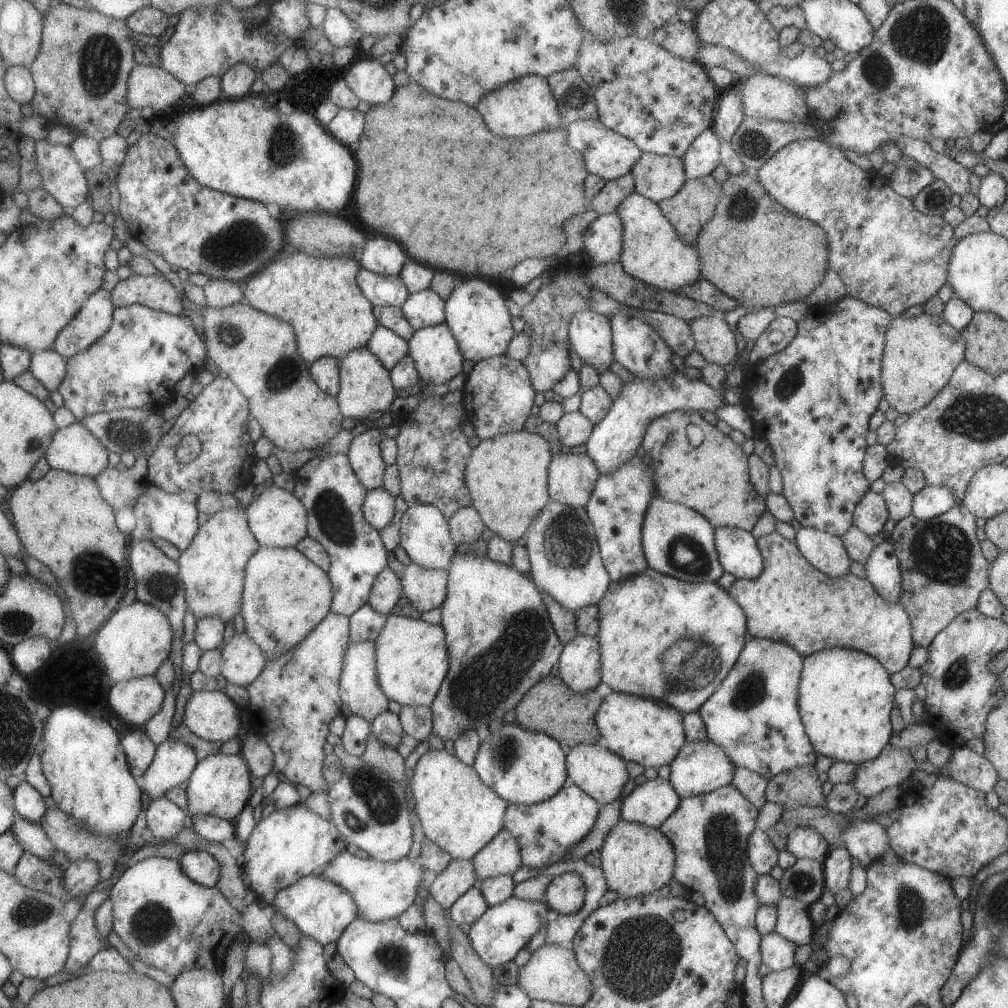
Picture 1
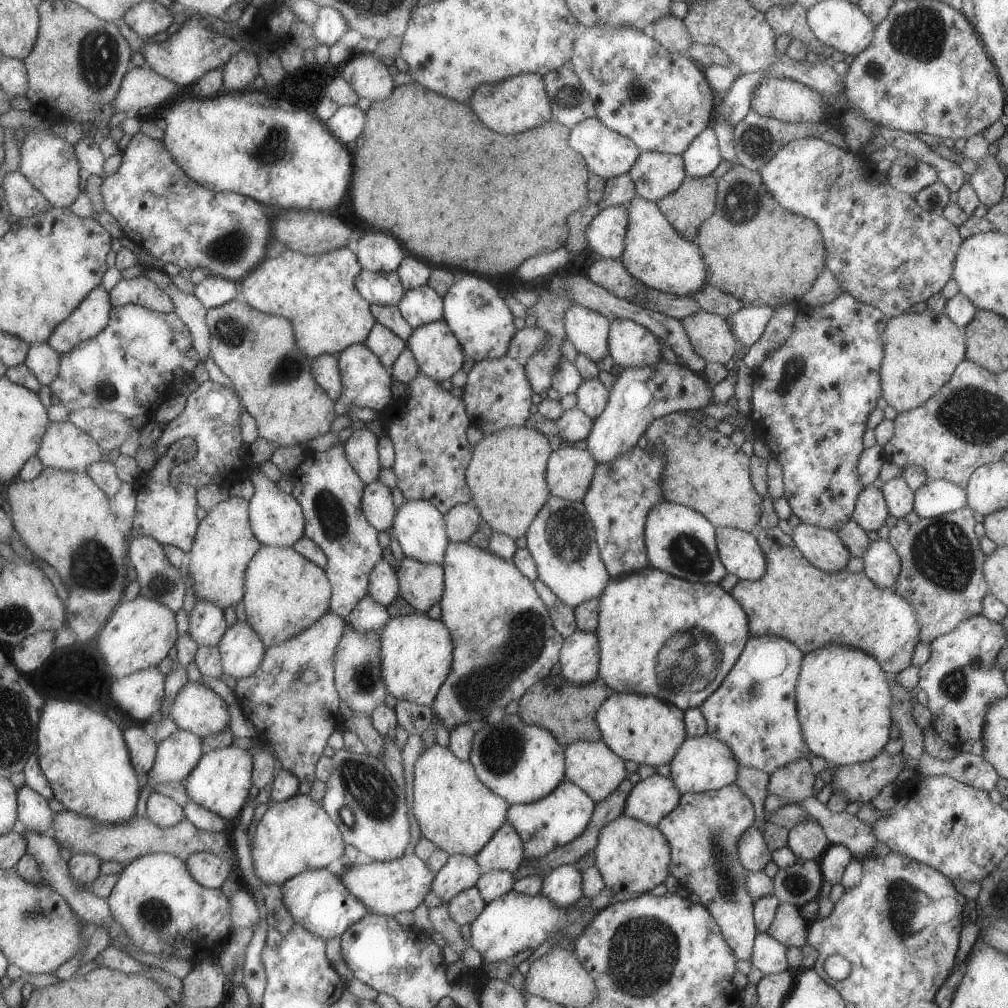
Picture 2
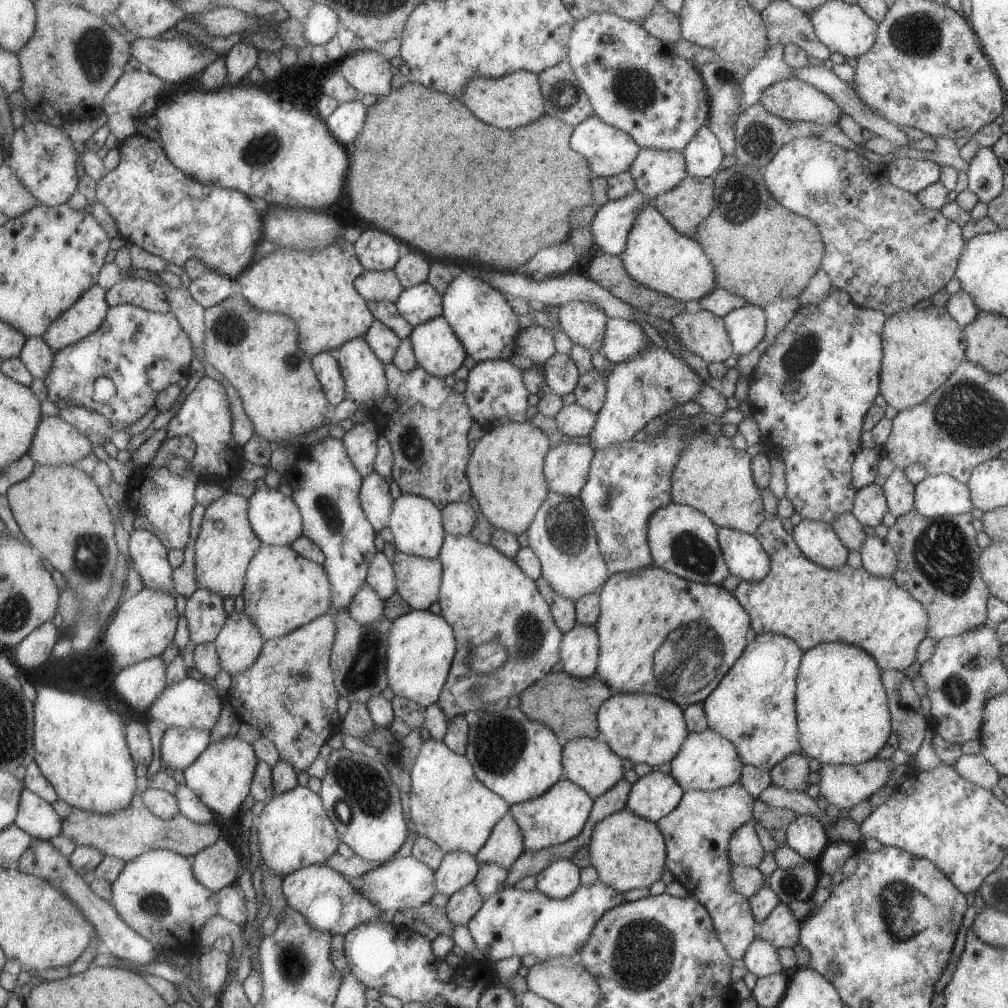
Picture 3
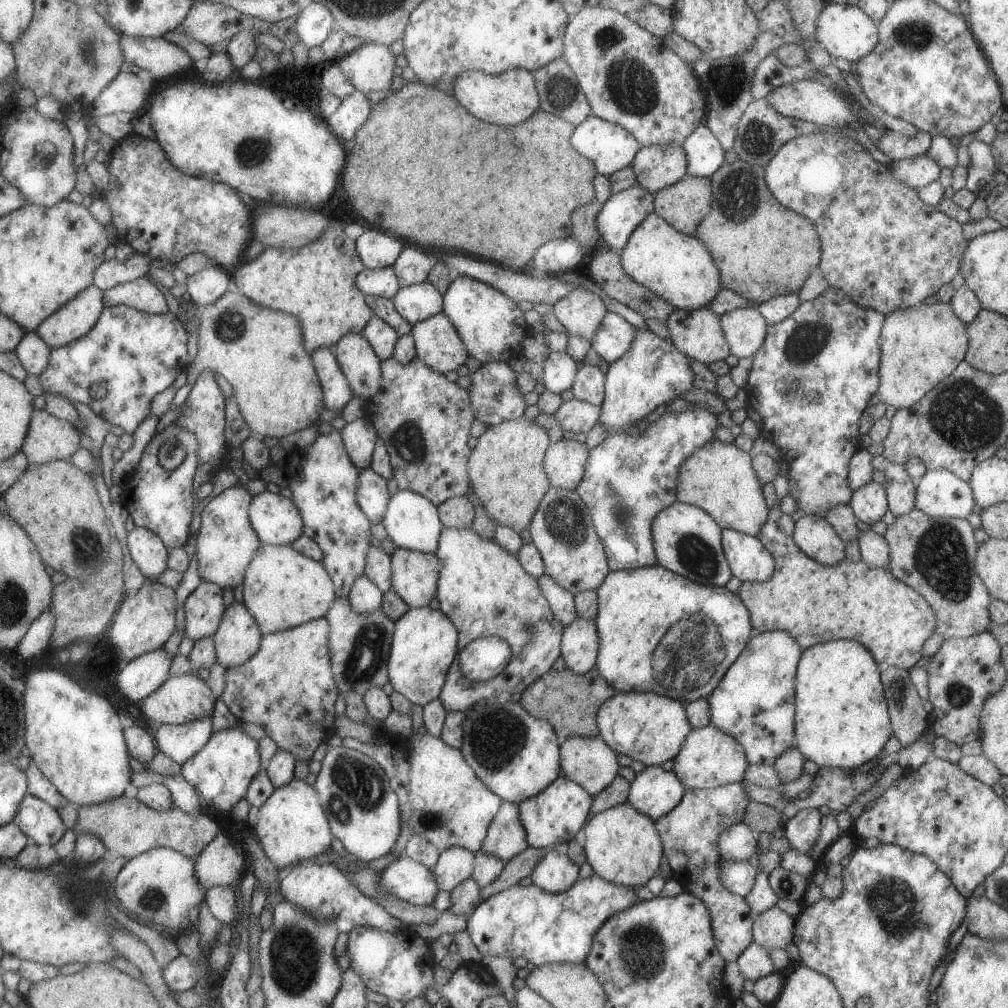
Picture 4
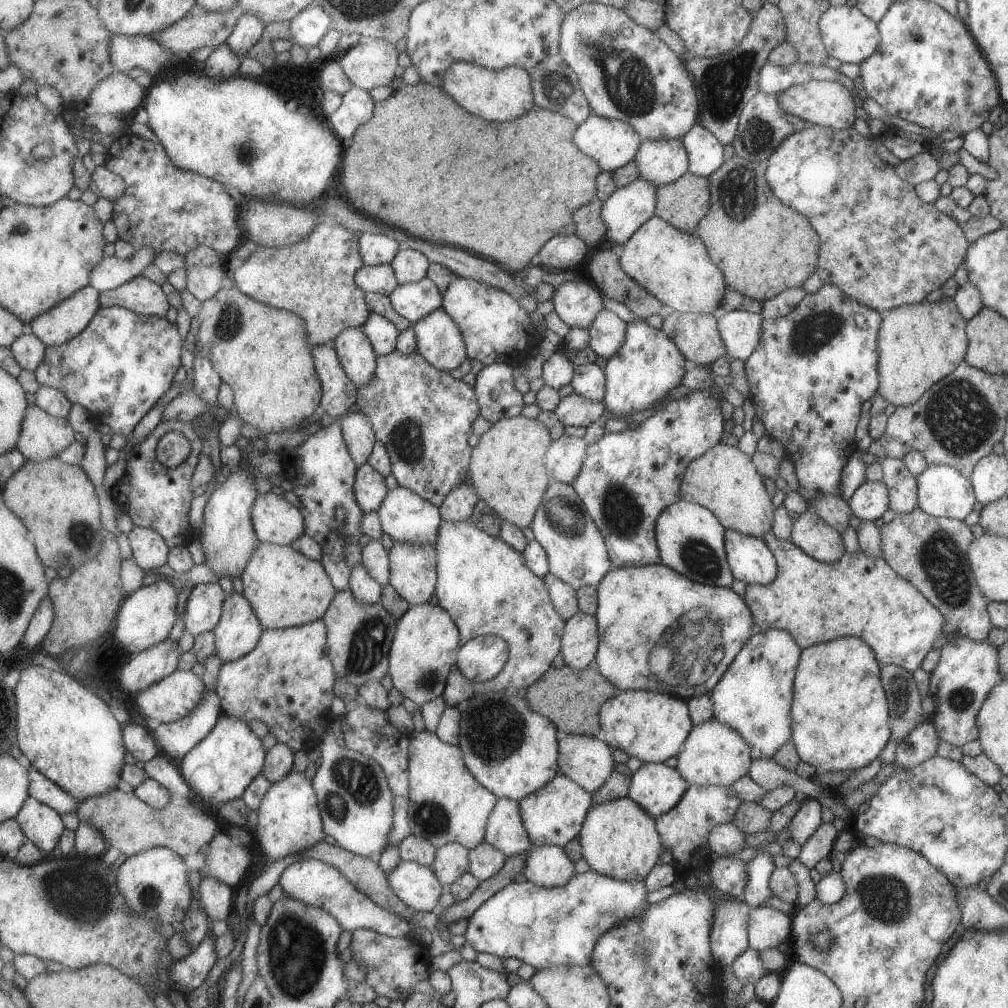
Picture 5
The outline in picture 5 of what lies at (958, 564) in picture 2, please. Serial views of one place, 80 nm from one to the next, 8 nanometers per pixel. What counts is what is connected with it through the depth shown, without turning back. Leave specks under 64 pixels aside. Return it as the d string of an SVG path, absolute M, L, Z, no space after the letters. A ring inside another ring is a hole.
M915 507L911 512L895 514L893 519L880 528L882 558L889 568L908 580L943 615L942 632L950 637L965 636L980 641L988 636L992 627L986 611L987 598L976 585L967 558L967 549L974 539L969 526L959 519L932 517Z

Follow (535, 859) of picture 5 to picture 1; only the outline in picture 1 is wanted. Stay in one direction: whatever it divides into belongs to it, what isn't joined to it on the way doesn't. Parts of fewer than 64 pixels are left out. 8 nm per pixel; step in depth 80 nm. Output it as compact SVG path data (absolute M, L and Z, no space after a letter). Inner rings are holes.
M561 873L553 876L544 894L544 903L557 916L569 916L579 912L584 905L585 887L575 873Z

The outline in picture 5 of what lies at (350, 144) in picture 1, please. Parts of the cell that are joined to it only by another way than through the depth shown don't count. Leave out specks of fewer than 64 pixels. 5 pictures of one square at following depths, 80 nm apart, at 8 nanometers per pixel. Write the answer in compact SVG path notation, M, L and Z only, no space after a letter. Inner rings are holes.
M355 85L342 94L341 104L329 115L331 130L343 140L351 140L355 129L371 118L374 101L368 91Z

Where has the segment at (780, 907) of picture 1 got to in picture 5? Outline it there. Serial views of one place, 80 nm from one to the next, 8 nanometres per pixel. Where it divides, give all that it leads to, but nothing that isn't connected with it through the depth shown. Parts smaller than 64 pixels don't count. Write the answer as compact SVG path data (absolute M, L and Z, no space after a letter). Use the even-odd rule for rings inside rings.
M760 906L750 908L748 914L748 946L756 951L775 948L790 936L790 915L774 908Z

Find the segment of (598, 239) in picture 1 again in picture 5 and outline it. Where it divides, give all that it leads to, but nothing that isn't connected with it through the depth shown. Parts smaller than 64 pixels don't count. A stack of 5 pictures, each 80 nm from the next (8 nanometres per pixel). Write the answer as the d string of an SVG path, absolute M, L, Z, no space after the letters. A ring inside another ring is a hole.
M639 176L629 184L616 188L607 200L602 202L600 217L605 225L605 238L615 245L621 246L650 216L654 215L656 192L655 187Z

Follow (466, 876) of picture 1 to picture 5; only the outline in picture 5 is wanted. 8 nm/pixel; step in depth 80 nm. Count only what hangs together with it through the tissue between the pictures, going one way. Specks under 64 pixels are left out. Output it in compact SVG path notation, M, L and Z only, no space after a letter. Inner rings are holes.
M447 843L436 849L431 869L444 889L468 871L468 854L469 850L457 843Z

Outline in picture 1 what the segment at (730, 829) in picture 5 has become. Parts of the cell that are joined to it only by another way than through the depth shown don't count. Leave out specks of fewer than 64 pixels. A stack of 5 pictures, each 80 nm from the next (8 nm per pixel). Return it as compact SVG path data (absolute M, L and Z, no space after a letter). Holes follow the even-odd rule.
M755 827L748 838L748 863L758 875L767 875L777 864L777 853L767 833Z

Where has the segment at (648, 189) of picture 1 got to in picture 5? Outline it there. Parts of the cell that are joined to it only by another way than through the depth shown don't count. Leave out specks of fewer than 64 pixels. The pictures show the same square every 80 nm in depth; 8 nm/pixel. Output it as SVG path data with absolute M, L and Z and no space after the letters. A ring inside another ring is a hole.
M640 139L634 161L639 178L646 180L655 188L675 182L684 172L688 172L688 158L680 139Z

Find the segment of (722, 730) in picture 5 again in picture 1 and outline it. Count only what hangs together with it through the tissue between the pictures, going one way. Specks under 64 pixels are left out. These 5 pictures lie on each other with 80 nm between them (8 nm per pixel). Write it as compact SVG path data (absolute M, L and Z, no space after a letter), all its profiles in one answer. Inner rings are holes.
M709 740L686 742L669 765L668 781L680 799L705 794L729 785L735 768L725 756L723 749Z

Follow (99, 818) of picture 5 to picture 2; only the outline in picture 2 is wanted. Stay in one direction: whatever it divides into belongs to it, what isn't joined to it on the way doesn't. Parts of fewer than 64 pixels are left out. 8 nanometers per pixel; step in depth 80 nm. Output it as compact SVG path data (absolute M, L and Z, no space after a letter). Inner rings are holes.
M62 810L54 814L52 835L73 855L88 854L98 856L102 861L115 861L121 864L133 862L140 856L151 853L173 853L184 861L201 851L231 854L225 833L215 834L201 830L187 818L177 826L164 829L157 826L148 816L141 819L135 815L129 823L103 824L76 812Z

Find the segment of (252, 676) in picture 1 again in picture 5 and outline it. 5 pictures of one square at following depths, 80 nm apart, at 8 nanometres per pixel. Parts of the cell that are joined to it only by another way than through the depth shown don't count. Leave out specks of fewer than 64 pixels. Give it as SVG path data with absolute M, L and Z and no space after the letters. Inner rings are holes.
M244 594L227 596L222 620L215 627L216 654L223 663L247 656L261 638L262 627Z

